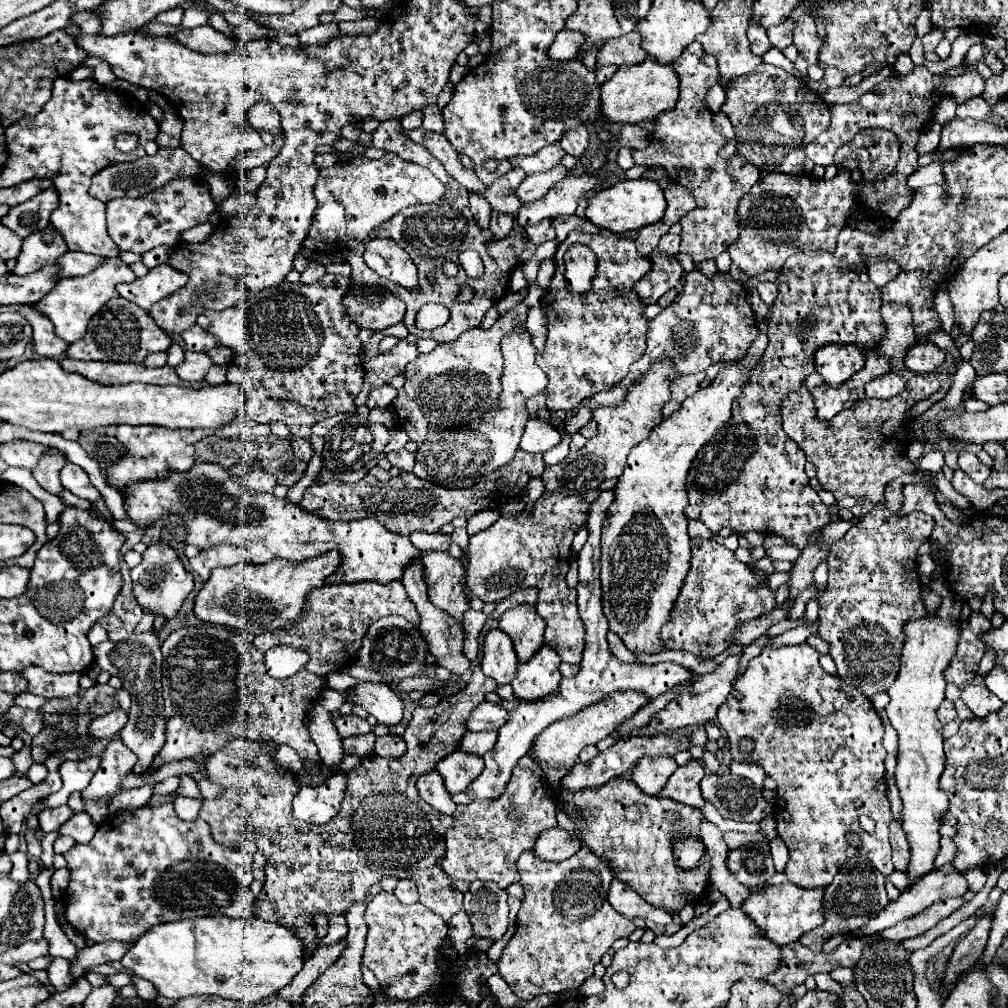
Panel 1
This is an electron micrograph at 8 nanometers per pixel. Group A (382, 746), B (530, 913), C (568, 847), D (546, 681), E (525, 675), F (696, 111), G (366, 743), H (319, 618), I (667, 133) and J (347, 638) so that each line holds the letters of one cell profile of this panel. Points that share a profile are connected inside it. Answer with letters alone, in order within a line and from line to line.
A
B
C
D E
F I
G
H J

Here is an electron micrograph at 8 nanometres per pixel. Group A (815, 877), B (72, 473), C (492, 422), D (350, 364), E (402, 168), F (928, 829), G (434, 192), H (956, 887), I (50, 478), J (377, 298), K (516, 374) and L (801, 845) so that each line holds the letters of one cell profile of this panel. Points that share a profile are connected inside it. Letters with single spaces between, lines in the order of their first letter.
A L
B
C K
D
E G
F
H
I
J

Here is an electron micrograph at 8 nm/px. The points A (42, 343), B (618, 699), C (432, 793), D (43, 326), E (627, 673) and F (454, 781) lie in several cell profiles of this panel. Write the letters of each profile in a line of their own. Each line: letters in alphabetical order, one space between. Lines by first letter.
A D
B
C
E
F

